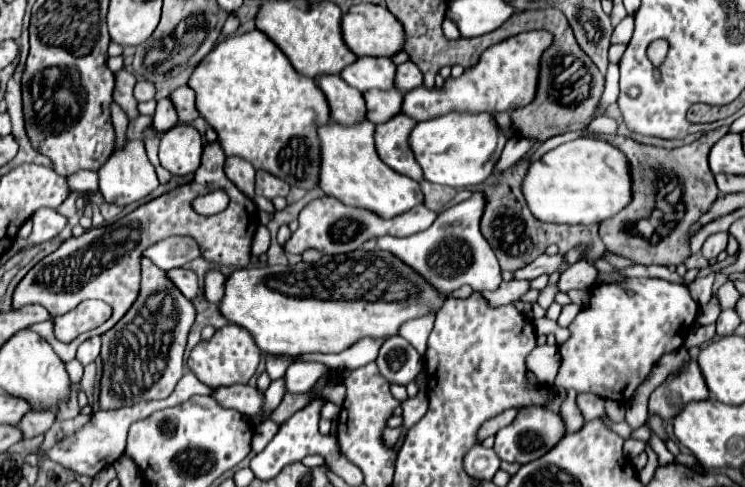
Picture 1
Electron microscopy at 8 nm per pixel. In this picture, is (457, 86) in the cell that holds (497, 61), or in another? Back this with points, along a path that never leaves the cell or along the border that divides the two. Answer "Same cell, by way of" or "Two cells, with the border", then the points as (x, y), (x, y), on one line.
Same cell, by way of (478, 71)

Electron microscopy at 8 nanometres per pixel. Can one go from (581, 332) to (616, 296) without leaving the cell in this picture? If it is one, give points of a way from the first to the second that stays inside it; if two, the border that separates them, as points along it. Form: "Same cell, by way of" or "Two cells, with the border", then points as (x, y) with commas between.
Same cell, by way of (600, 317)

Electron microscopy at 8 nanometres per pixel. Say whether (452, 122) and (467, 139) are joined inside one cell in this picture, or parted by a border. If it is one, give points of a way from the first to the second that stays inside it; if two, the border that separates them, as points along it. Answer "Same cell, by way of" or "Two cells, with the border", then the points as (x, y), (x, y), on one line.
Same cell, by way of (453, 136)

